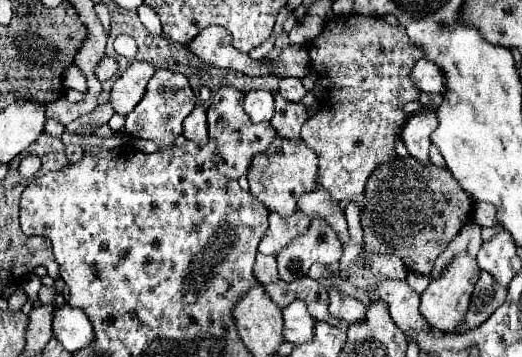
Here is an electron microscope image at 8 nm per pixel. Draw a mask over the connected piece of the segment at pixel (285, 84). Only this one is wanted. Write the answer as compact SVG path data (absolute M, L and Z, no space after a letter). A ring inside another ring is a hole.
M281 78L279 80L279 94L289 102L301 102L301 98L307 94L299 78Z

